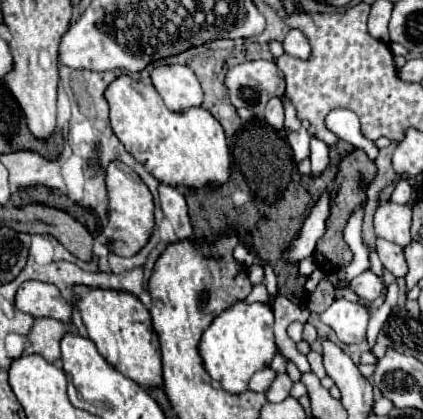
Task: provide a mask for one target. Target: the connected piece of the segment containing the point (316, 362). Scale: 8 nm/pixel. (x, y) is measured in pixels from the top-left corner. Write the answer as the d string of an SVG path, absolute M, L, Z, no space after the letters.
M310 349L310 353L306 355L308 357L308 363L310 363L310 367L312 367L312 371L322 379L324 375L326 375L326 371L324 371L324 365L322 365L322 355L318 353L318 351L314 351L314 349Z

